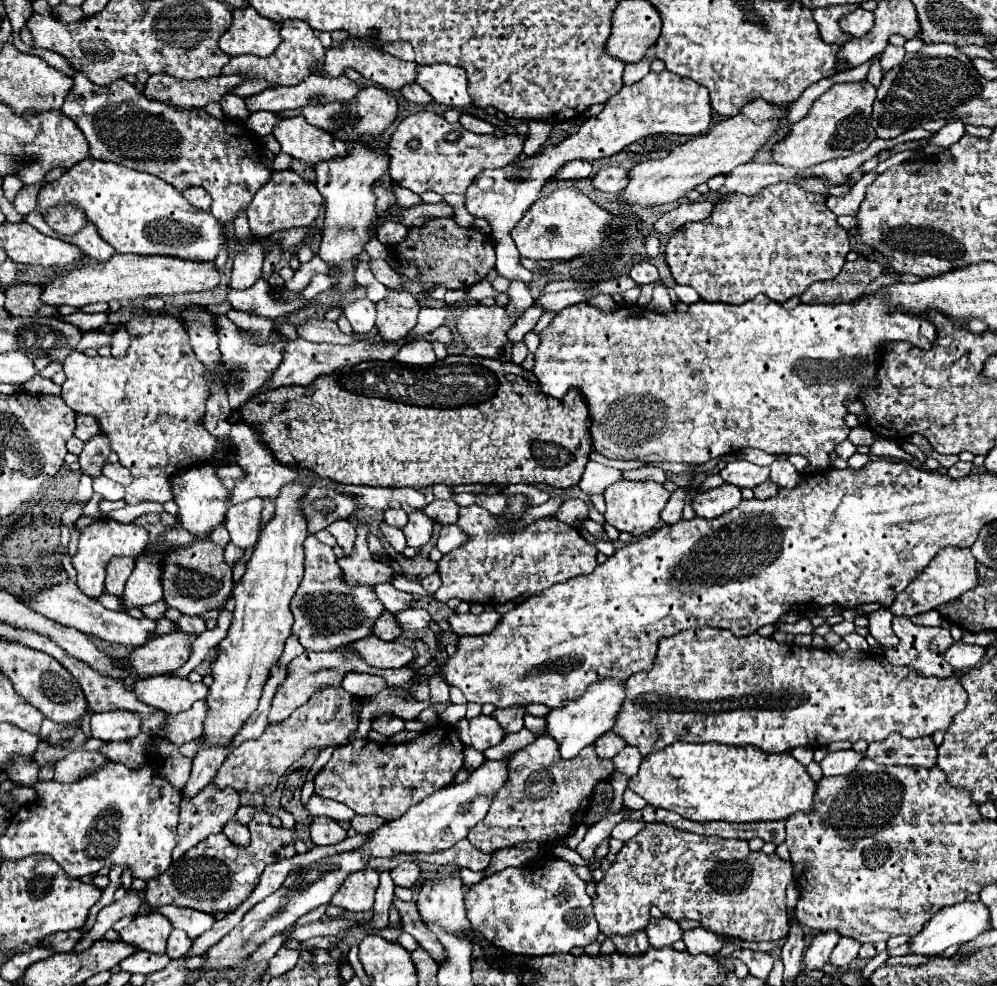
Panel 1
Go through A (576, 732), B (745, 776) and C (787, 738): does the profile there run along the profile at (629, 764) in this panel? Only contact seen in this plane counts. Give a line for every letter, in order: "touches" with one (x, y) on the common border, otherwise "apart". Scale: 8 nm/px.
A: apart
B: touches (638, 769)
C: touches (637, 748)

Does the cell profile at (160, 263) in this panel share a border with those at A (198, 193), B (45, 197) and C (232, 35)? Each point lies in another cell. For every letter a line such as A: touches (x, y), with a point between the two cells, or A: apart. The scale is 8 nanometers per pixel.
A: apart
B: touches (163, 254)
C: apart

